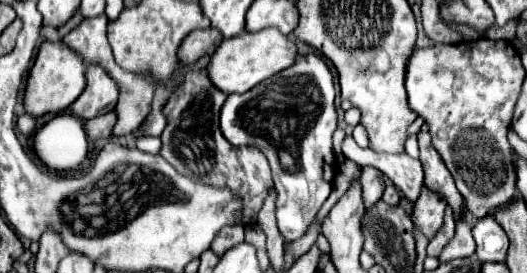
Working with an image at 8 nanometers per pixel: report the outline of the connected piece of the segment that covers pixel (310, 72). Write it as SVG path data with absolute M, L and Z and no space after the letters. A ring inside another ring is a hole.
M315 53L303 55L297 63L249 93L229 95L221 109L221 133L231 145L251 145L263 151L271 165L277 189L277 223L285 243L303 237L331 193L335 179L335 157L331 135L337 127L335 83L329 65Z

